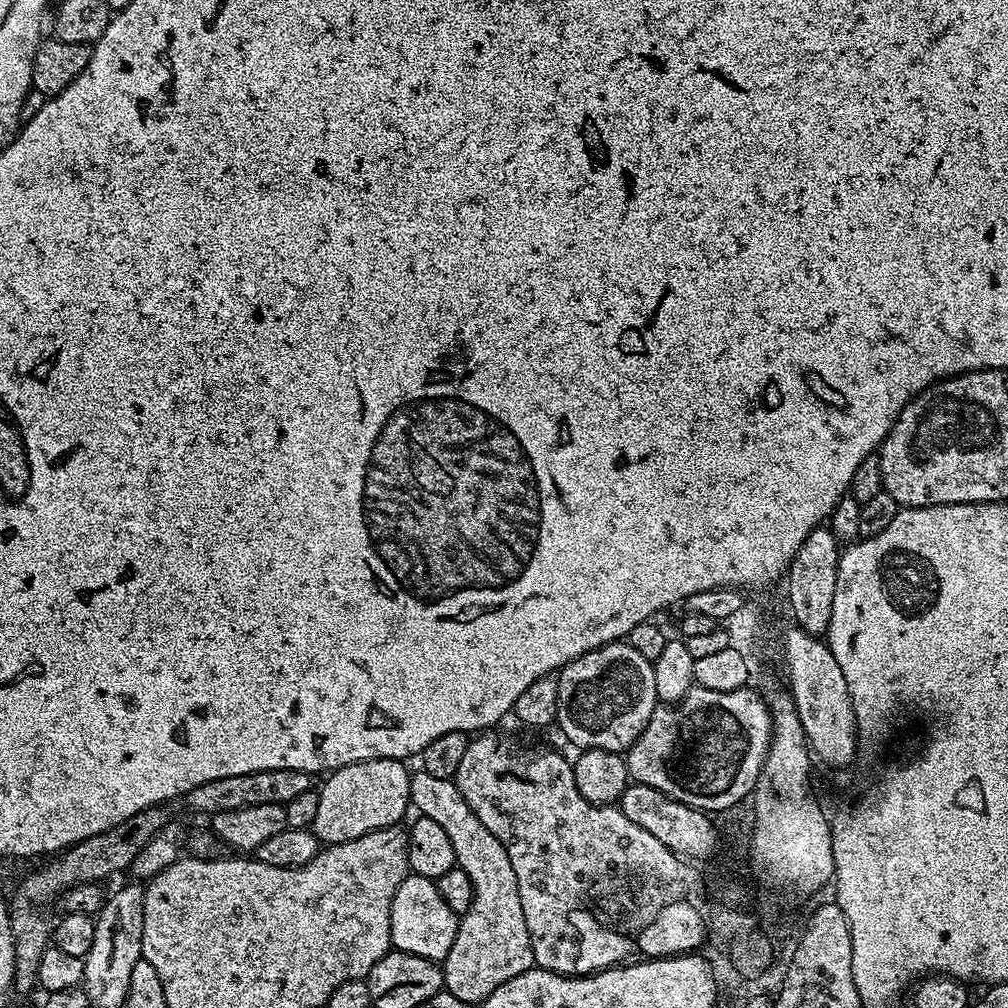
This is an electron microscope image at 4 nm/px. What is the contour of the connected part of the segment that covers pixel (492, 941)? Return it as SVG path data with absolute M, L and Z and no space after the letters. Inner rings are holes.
M422 770L411 773L410 804L419 815L434 818L450 838L454 846L456 867L472 880L472 901L459 917L458 934L450 954L442 962L444 986L454 998L469 1006L483 1005L484 1000L498 986L529 972L534 966L530 930L526 930L526 914L522 914L522 898L518 898L518 878L514 878L514 866L510 866L510 854L478 822L474 810L466 806L466 798L458 790L455 779L434 778Z

